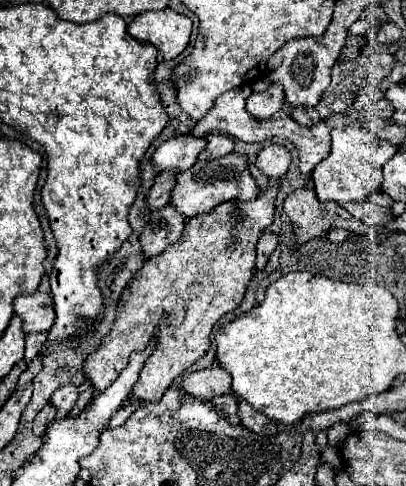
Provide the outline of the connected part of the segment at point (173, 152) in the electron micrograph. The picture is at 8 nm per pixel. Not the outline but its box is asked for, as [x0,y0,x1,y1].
[152,134,206,172]

